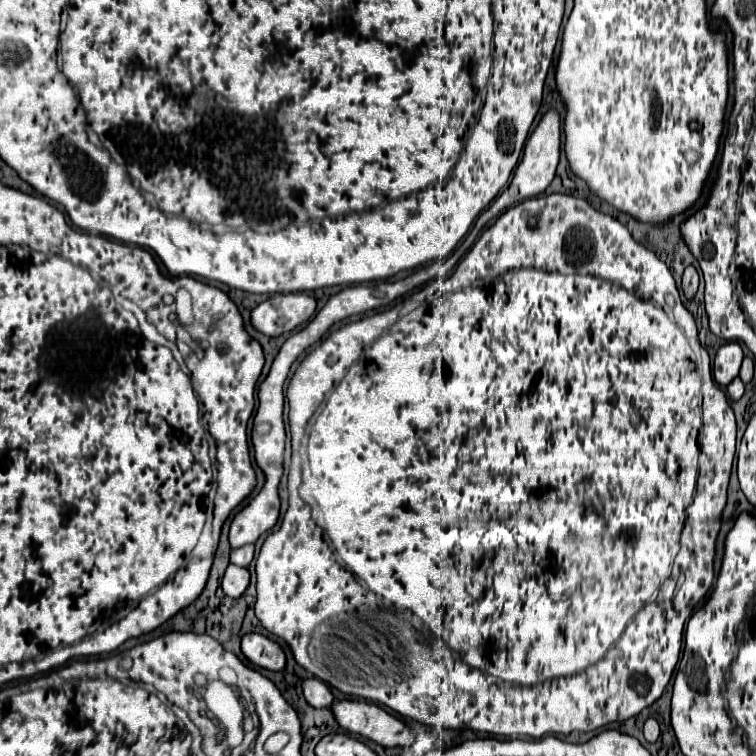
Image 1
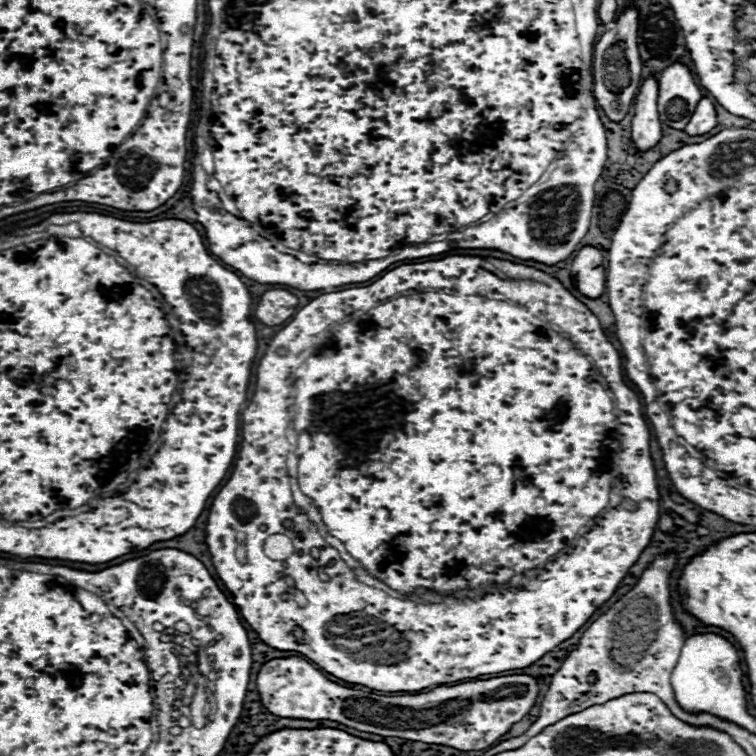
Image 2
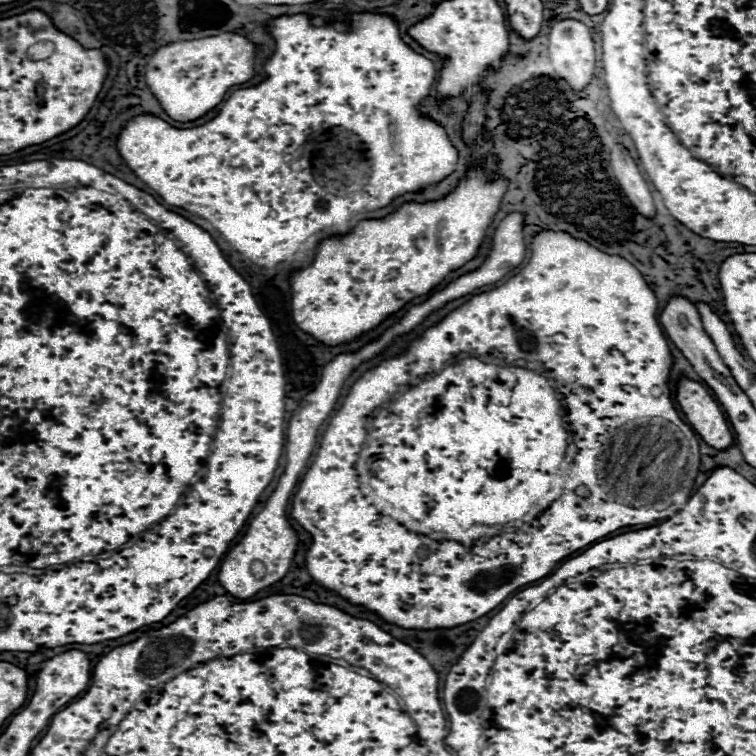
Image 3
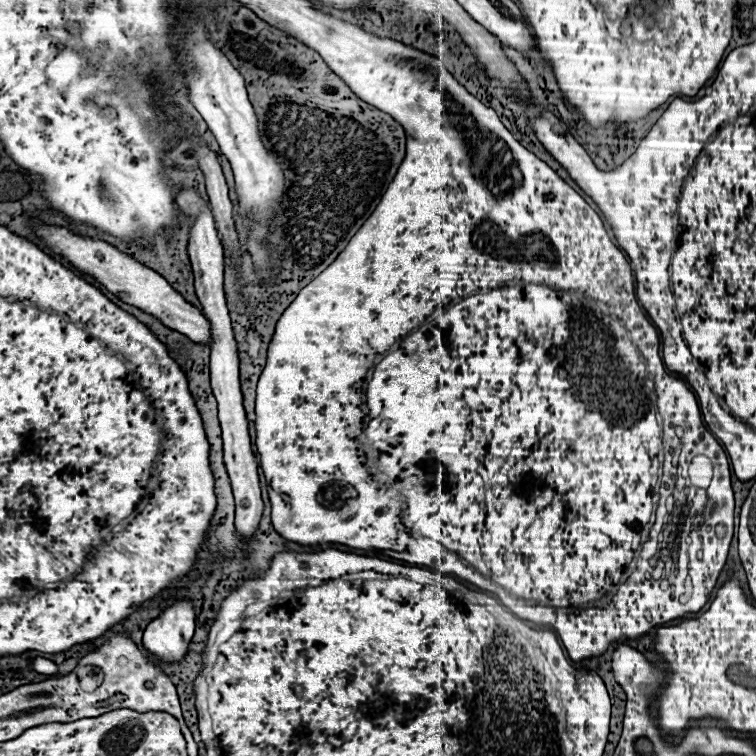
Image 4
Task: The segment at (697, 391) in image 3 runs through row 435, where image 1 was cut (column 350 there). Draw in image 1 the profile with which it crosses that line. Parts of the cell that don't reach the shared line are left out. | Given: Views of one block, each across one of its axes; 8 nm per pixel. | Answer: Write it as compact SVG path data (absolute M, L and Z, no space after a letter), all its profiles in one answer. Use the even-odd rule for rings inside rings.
M336 700L330 710L336 722L354 734L366 736L380 746L408 746L414 742L410 728L384 708L364 700Z

